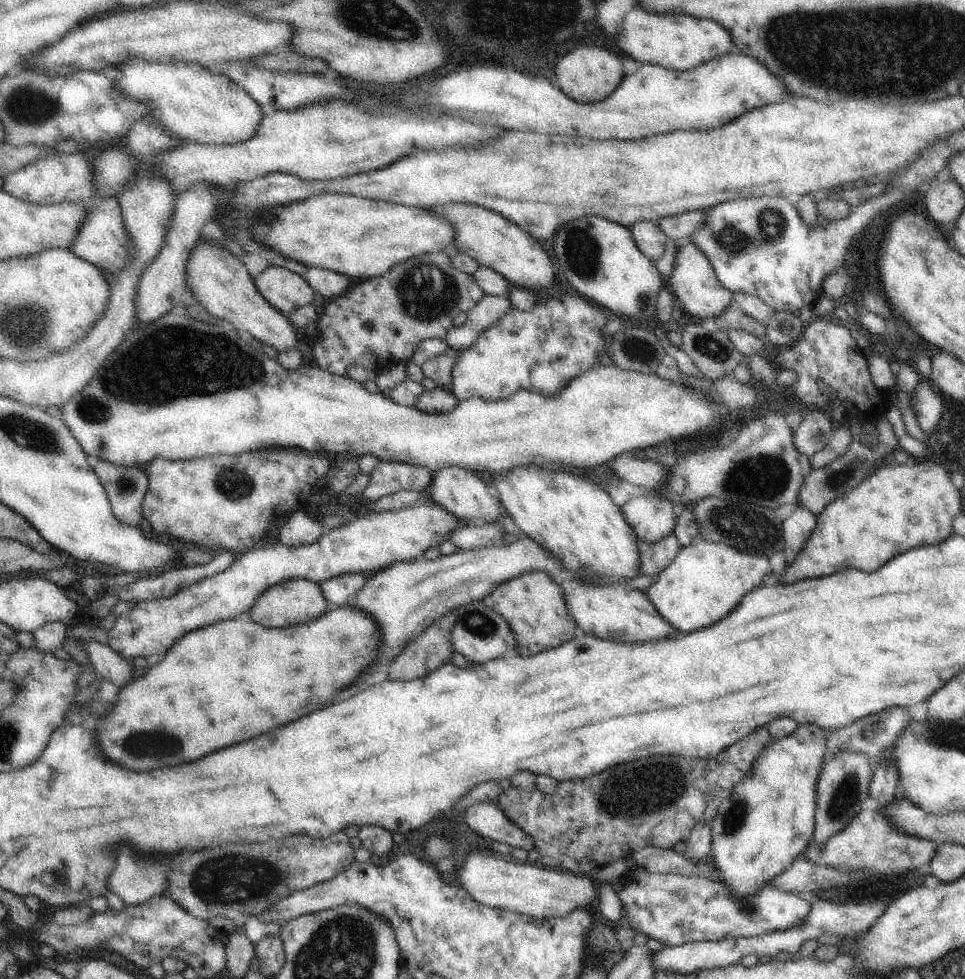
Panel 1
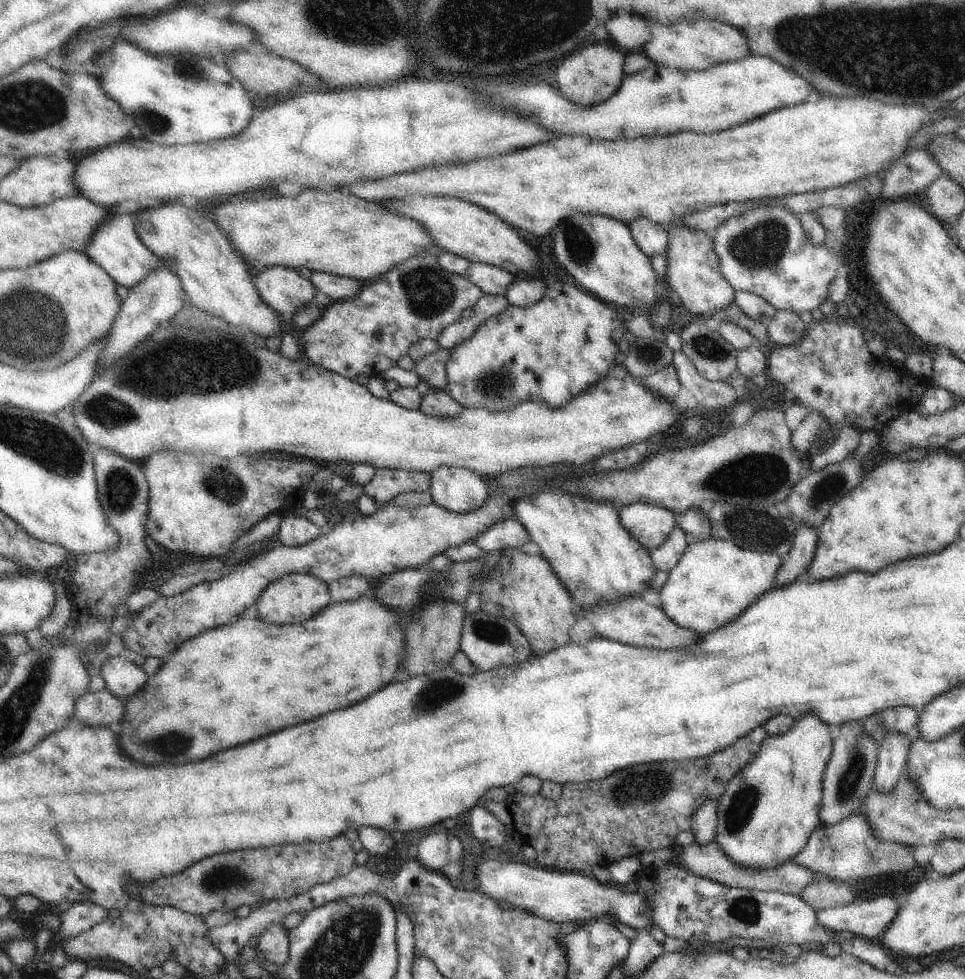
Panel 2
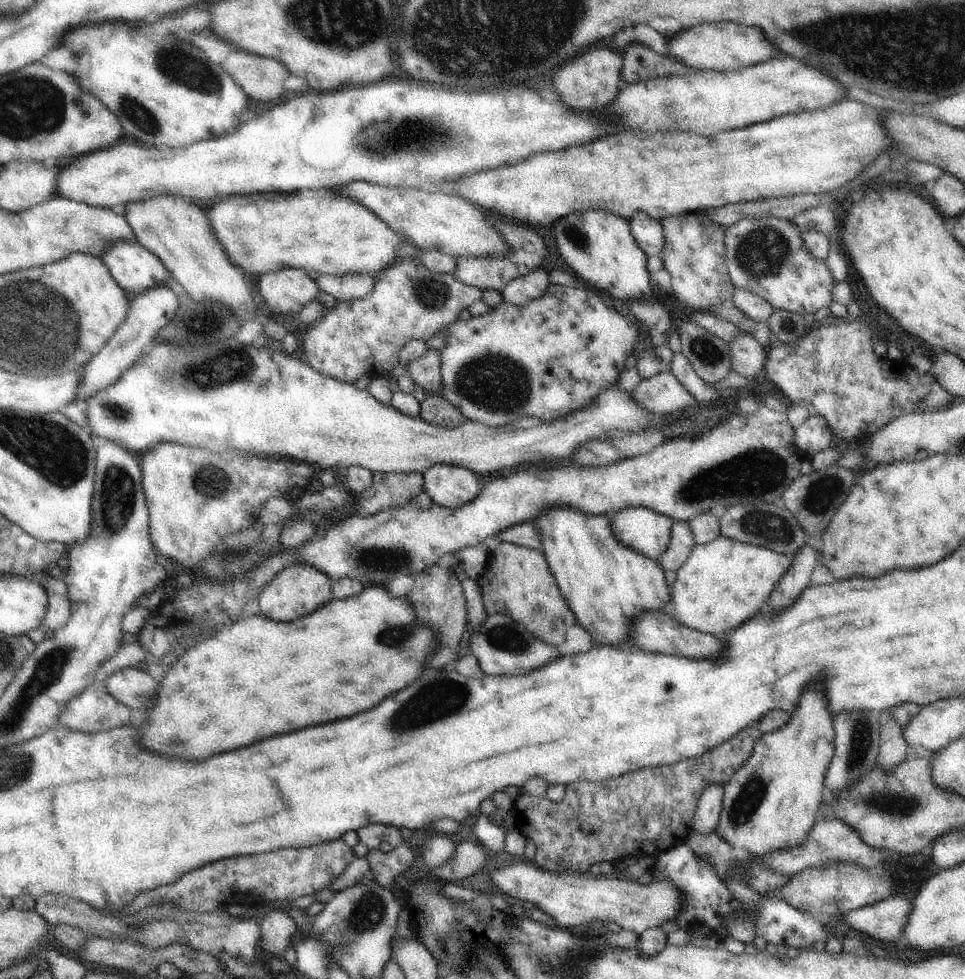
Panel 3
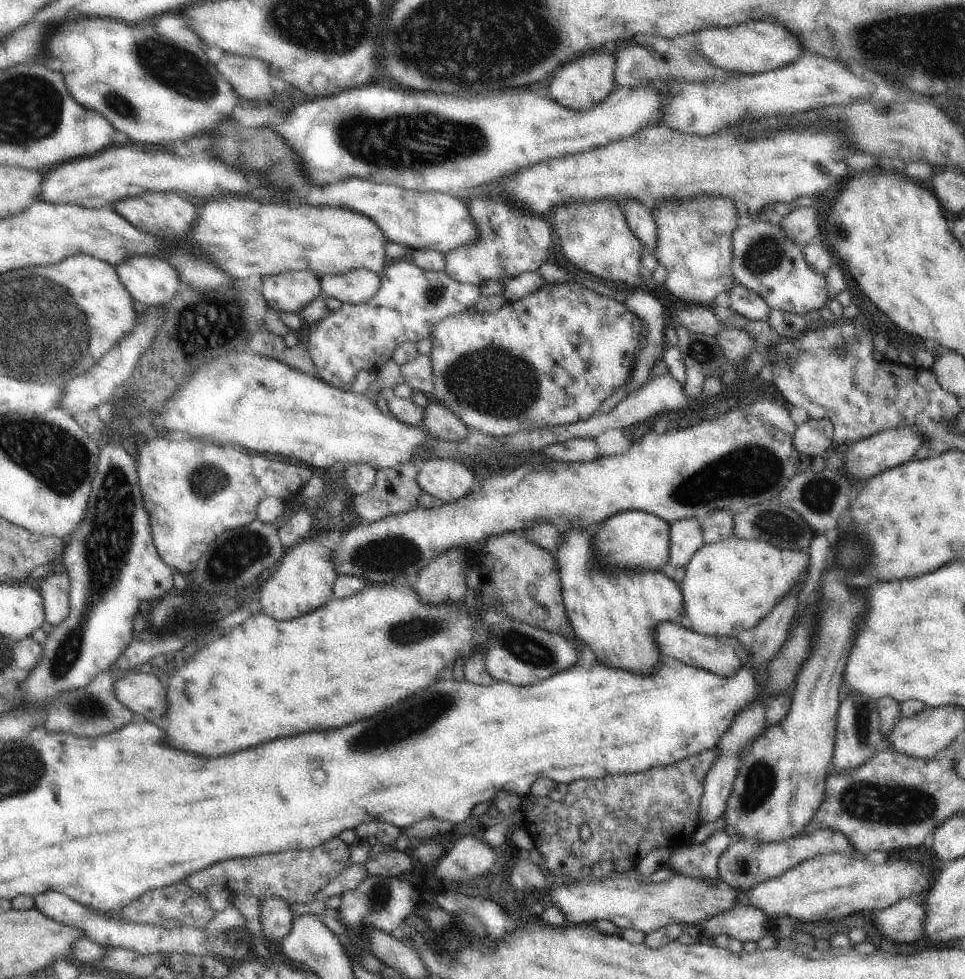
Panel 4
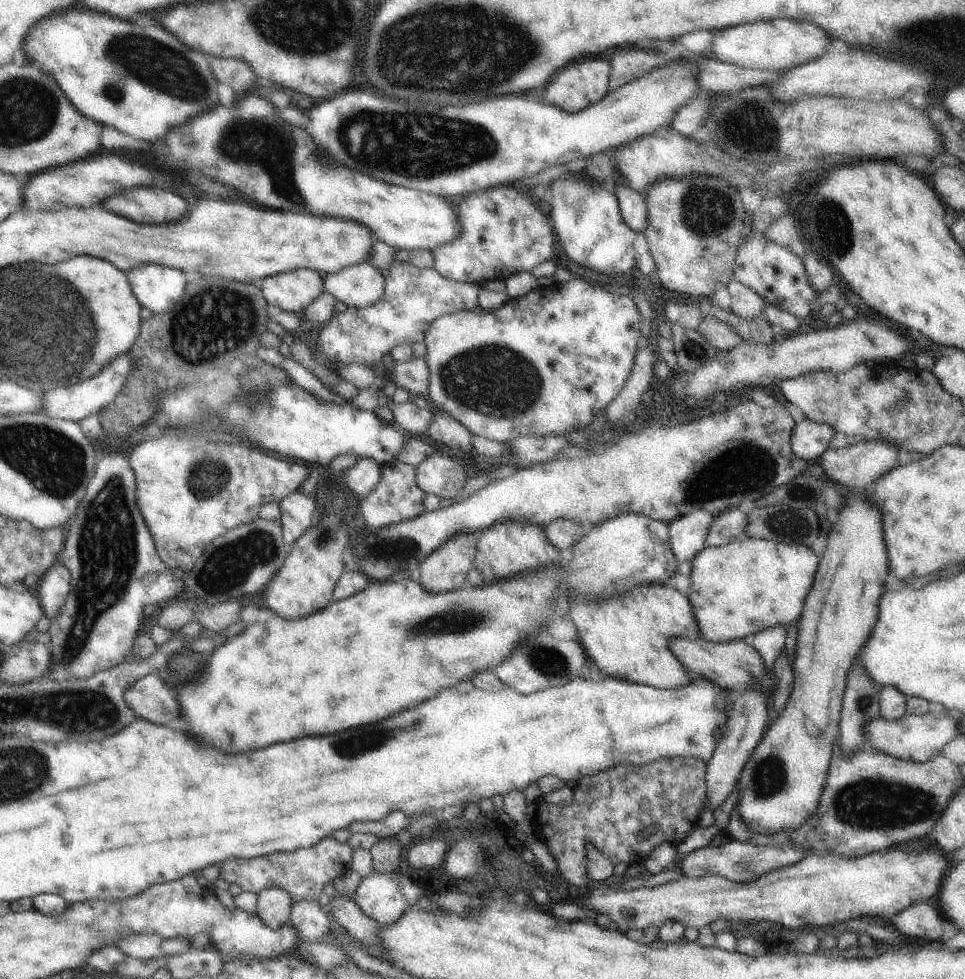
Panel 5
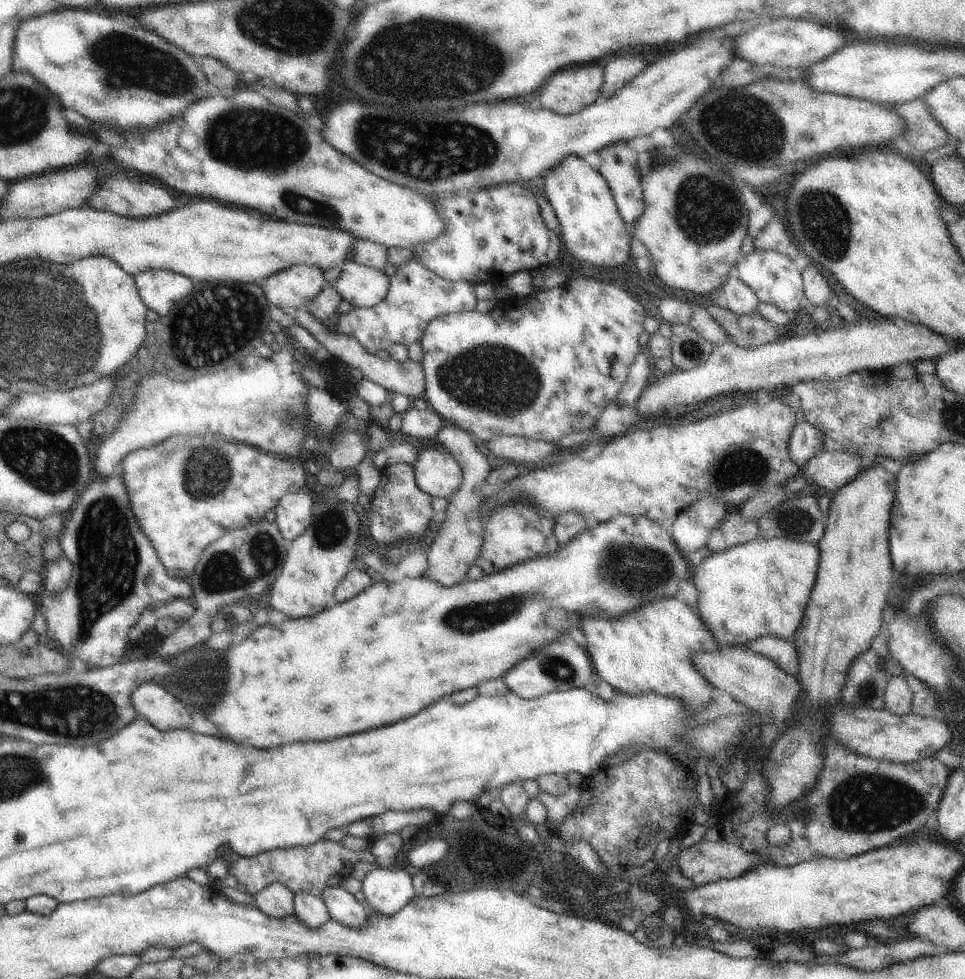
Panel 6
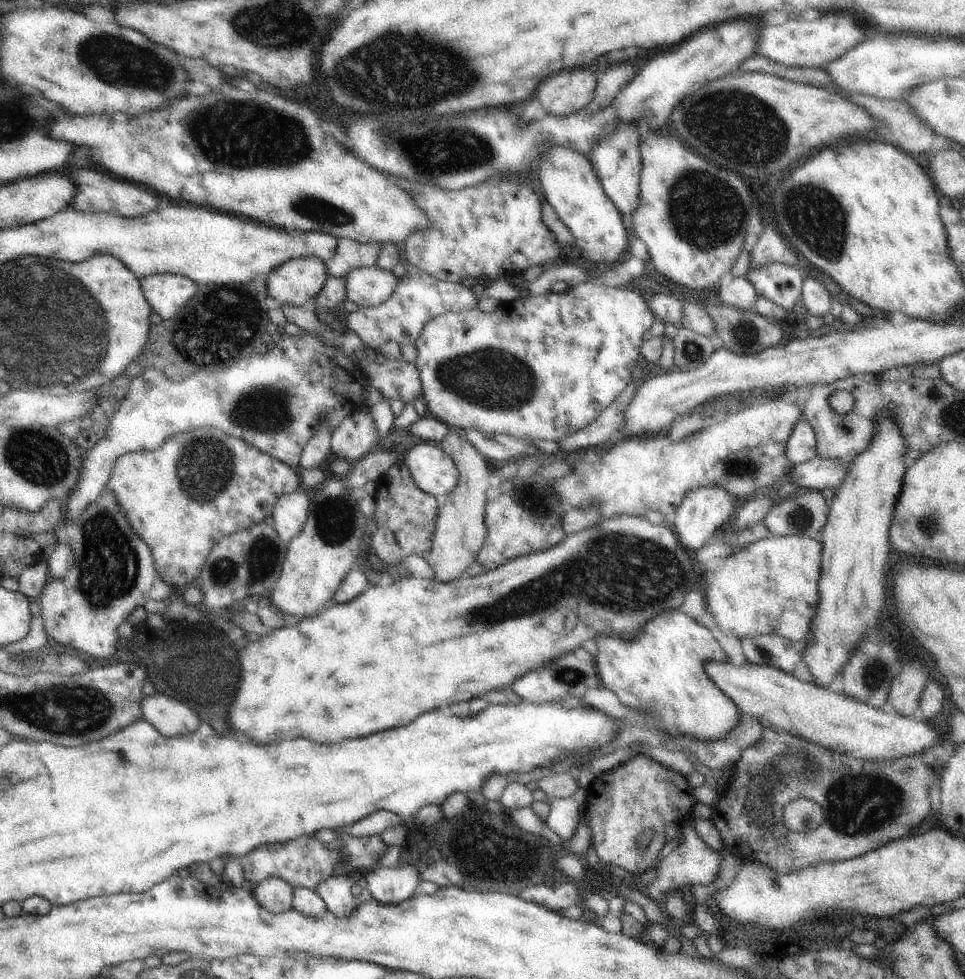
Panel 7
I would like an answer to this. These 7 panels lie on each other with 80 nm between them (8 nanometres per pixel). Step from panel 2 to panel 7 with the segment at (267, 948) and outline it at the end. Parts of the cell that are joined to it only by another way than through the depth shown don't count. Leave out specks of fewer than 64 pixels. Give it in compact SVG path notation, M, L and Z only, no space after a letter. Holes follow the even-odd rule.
M268 877L252 891L256 902L271 913L281 913L293 906L293 886L280 877Z

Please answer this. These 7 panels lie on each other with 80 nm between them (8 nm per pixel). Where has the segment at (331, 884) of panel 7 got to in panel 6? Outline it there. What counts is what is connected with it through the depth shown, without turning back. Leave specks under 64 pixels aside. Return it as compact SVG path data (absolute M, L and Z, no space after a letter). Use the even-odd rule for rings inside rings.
M327 885L321 897L326 904L330 919L336 920L346 928L354 928L354 930L364 928L370 912L342 886Z

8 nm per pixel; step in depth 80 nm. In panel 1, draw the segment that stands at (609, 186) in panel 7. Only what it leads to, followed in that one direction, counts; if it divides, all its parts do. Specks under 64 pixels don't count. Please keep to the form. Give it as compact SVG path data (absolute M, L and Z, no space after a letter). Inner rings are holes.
M640 221L631 227L634 242L644 256L656 262L663 257L667 247L667 234L652 221Z

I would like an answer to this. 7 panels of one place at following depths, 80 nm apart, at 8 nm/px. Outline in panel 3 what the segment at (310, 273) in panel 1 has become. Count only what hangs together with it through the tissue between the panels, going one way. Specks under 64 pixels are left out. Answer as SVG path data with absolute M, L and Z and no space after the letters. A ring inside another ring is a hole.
M320 274L315 281L319 290L330 294L338 302L365 298L372 292L376 279L368 274L346 274L342 277Z

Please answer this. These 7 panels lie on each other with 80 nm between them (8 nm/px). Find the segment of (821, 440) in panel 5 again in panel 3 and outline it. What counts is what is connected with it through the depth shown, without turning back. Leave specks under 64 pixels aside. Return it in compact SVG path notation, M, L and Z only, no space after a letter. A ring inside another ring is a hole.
M809 417L795 430L794 445L811 458L835 445L830 424L820 417Z

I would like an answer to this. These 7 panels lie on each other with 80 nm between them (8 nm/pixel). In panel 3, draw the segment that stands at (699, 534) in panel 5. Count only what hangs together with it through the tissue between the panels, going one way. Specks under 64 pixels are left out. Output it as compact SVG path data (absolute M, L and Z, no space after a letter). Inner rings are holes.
M674 521L668 549L657 563L664 571L678 571L688 560L695 545L697 543L694 542L689 521Z

